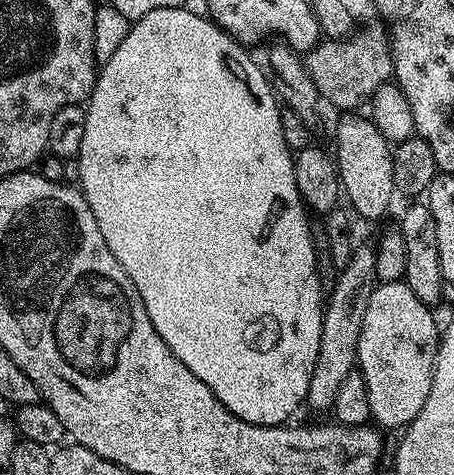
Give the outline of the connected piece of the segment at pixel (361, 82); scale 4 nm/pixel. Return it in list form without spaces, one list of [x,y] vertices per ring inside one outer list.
[[[374,25],[371,29],[355,32],[349,39],[322,39],[305,54],[308,75],[321,96],[342,111],[358,111],[367,104],[379,87],[394,75],[394,57],[390,53],[390,39],[385,28]]]

